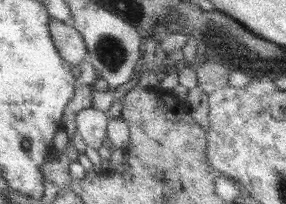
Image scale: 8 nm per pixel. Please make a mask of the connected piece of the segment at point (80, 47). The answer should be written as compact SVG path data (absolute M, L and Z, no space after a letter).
M53 18L51 31L64 59L76 67L88 59L90 52L86 39L74 24Z

